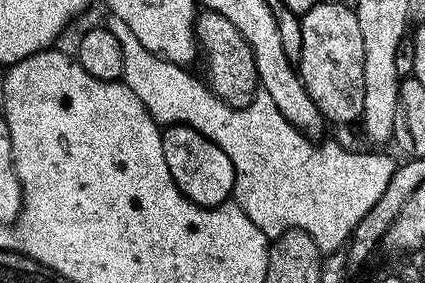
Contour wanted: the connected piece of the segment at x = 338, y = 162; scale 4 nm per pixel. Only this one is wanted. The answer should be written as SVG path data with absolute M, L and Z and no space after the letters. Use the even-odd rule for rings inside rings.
M113 16L107 17L104 25L107 30L120 40L120 52L124 52L124 68L121 81L126 83L136 96L140 96L140 104L148 108L159 127L191 126L196 128L204 137L210 138L220 148L224 148L224 156L232 160L234 169L234 193L233 201L260 228L260 232L266 234L267 239L279 238L289 230L302 230L312 240L316 240L319 250L323 255L330 256L333 250L341 251L350 241L350 234L356 228L356 224L380 200L384 188L388 188L388 180L392 180L392 172L396 165L386 154L349 154L342 146L334 142L326 142L323 146L317 146L317 141L311 140L301 130L296 129L284 118L284 112L276 108L272 96L268 92L259 89L258 95L242 110L221 102L210 91L201 77L193 78L187 67L177 66L144 48L140 40L136 40L136 32L124 24L124 20Z

